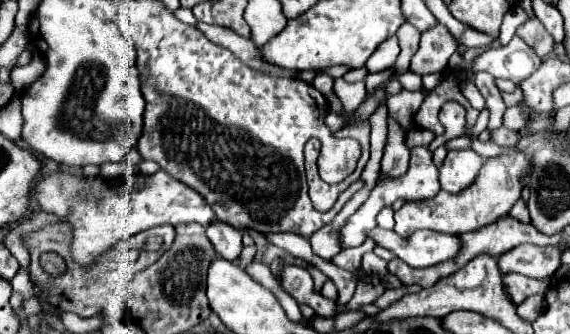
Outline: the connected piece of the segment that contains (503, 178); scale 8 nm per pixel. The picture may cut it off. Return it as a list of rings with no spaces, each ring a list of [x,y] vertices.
[[[512,153],[512,155],[502,155],[496,159],[488,159],[484,167],[480,169],[480,175],[462,193],[448,193],[440,191],[434,199],[418,201],[418,203],[404,203],[396,211],[396,227],[394,231],[400,237],[408,237],[418,229],[430,229],[430,231],[440,231],[440,233],[452,233],[452,235],[462,235],[468,231],[476,231],[484,225],[494,223],[502,215],[508,215],[510,207],[520,199],[522,185],[520,177],[528,175],[532,169],[532,159],[524,153]]]

